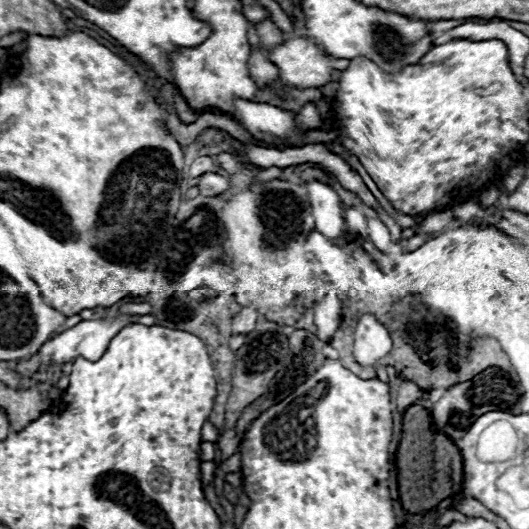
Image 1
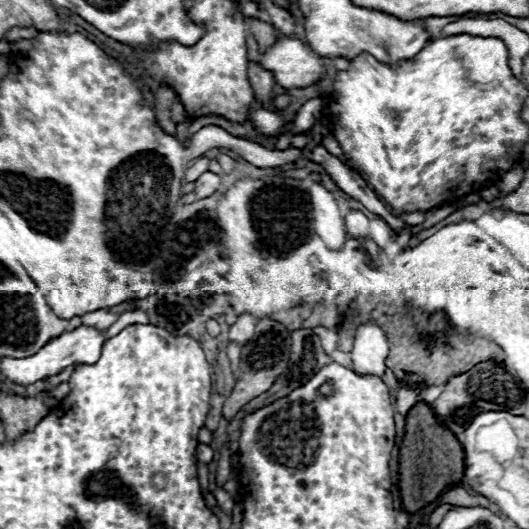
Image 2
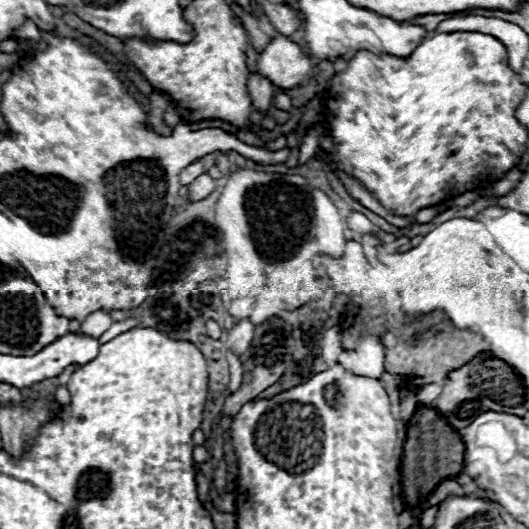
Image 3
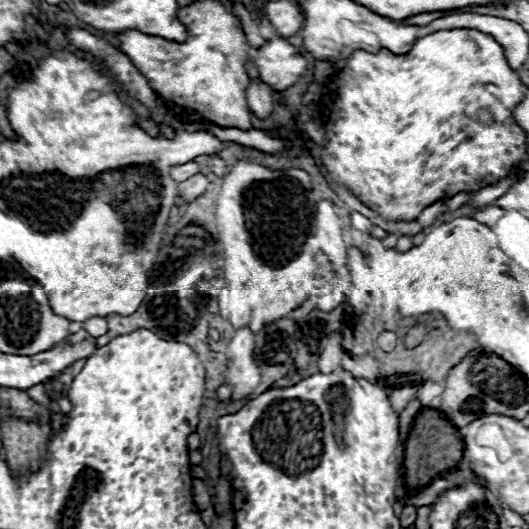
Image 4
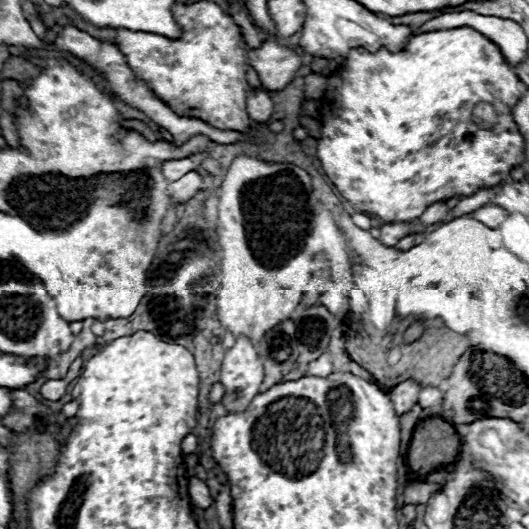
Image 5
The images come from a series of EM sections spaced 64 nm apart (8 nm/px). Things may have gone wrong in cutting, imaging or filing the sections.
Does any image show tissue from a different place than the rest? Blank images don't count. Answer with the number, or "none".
none

